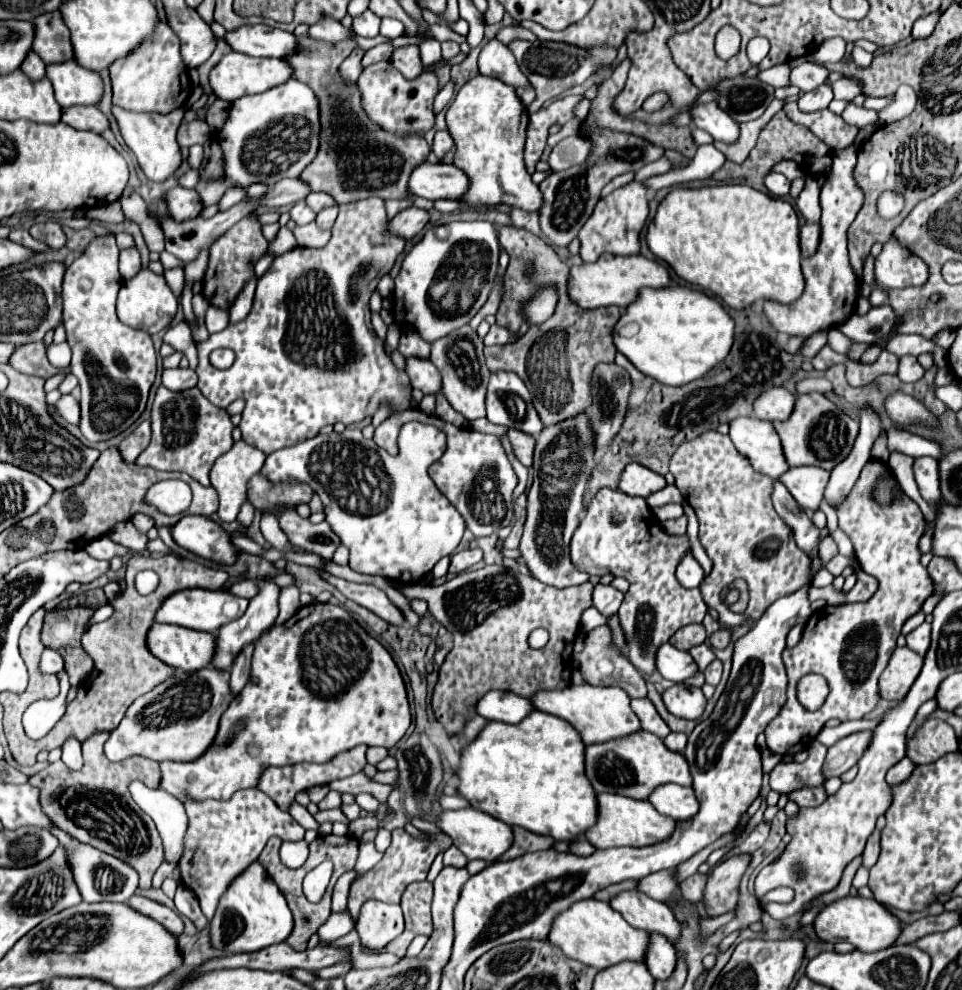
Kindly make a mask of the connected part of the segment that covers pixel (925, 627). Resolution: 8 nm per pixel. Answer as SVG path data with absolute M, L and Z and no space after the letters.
M922 623L920 627L916 627L912 633L906 635L908 647L920 655L926 655L928 647L930 647L930 625Z

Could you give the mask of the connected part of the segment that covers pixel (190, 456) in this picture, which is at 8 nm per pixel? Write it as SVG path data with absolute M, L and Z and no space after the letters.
M158 387L156 399L151 411L151 441L136 459L136 465L140 467L152 467L158 471L184 471L192 475L198 483L210 485L208 473L214 461L224 455L234 439L232 439L232 421L230 415L214 407L196 387L186 389L180 393L174 393L166 387Z

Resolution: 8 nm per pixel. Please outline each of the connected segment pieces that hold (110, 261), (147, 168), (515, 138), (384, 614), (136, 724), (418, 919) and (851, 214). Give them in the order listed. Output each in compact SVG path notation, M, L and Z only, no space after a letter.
M112 233L94 237L90 245L84 249L84 253L78 259L74 259L74 263L66 269L62 283L62 303L64 303L62 325L66 329L68 343L72 347L70 371L78 377L82 387L80 431L90 443L112 439L114 435L128 429L142 415L148 391L156 377L156 351L150 335L120 323L116 317L116 295L120 285L122 277L118 271L118 247Z
M112 107L112 113L120 125L126 145L134 151L136 159L140 161L140 169L148 179L152 179L154 183L164 183L168 177L176 175L176 171L182 165L182 153L176 143L176 129L182 123L184 115L182 109L172 111L168 115L154 115L154 113L132 113L120 107Z
M476 75L456 93L450 109L446 111L446 125L456 143L454 165L470 179L470 189L462 201L474 205L506 203L524 211L540 209L542 193L538 185L532 183L532 177L524 167L528 117L514 87L494 77Z
M326 573L324 577L328 581L332 581L334 587L340 589L342 595L348 597L350 601L356 601L358 605L374 611L378 617L382 617L388 623L404 625L404 621L406 621L404 613L378 587L374 587L374 585L362 585L362 583L352 583L352 581L346 581L346 579L338 579L338 577L332 577L330 573Z
M214 667L194 673L178 671L172 679L160 683L130 705L120 725L110 733L104 753L110 761L122 761L132 755L144 755L154 761L194 761L214 741L218 721L234 699L228 671L214 671Z
M420 881L410 883L402 895L402 911L406 915L404 933L386 945L386 951L404 957L406 947L416 935L432 933L432 915L430 915L430 899L432 899L432 883Z
M854 145L842 151L834 151L832 175L826 179L820 193L820 201L822 201L820 203L822 205L820 247L816 255L802 261L802 273L806 279L806 289L802 293L802 299L796 299L790 305L774 303L774 301L764 303L766 317L770 319L772 327L780 333L800 335L806 339L818 331L840 327L842 323L846 323L846 319L850 319L856 313L856 303L860 297L860 277L856 275L854 267L850 267L850 261L848 261L850 255L846 245L846 231L852 225L854 217L858 215L864 199L864 193L858 189L852 177L856 155L858 155L858 149Z

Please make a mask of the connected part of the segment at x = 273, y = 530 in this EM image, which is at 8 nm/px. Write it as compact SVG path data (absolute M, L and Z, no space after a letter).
M267 511L261 515L260 530L271 547L284 553L292 549L288 538L281 530L276 517Z

